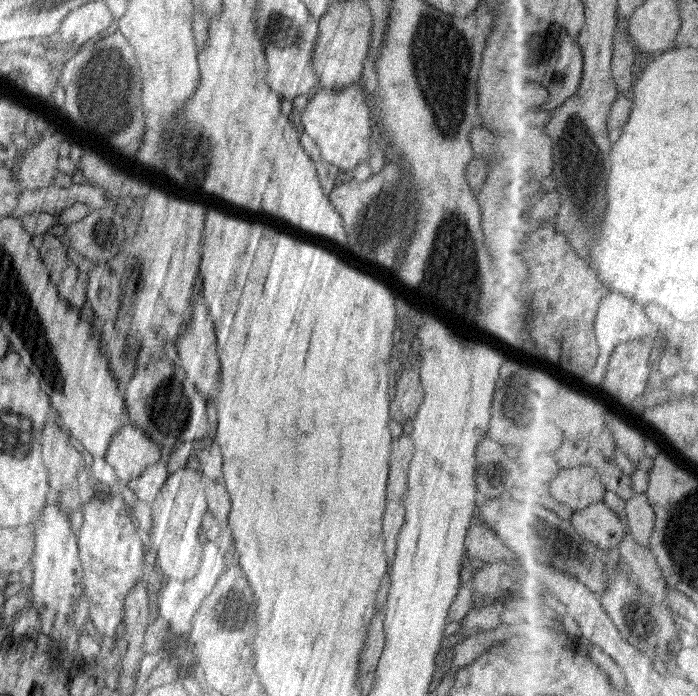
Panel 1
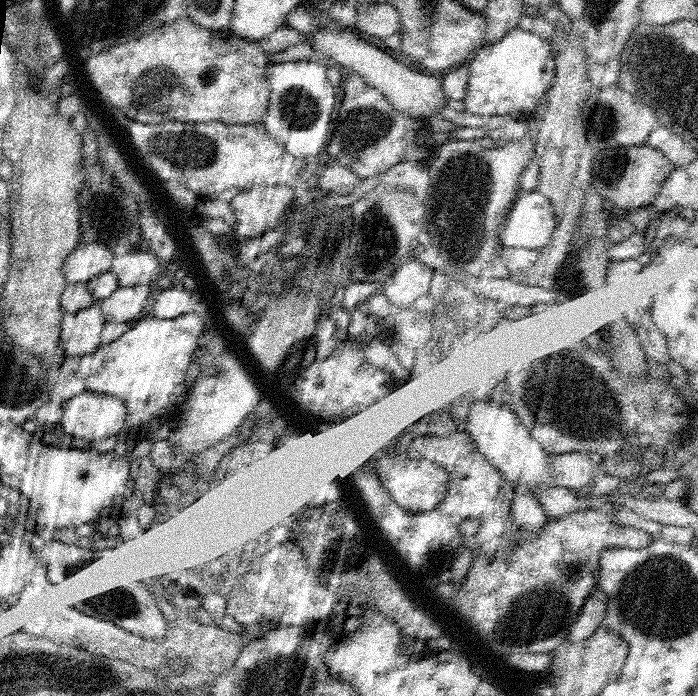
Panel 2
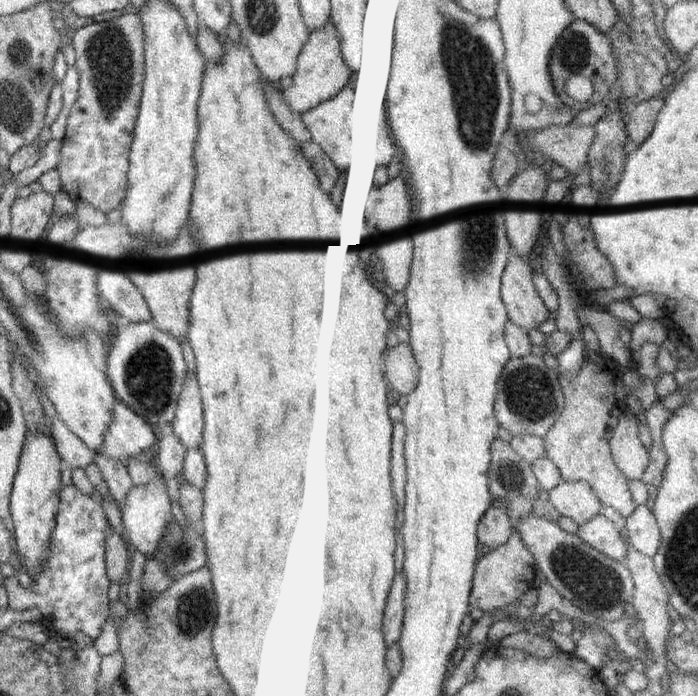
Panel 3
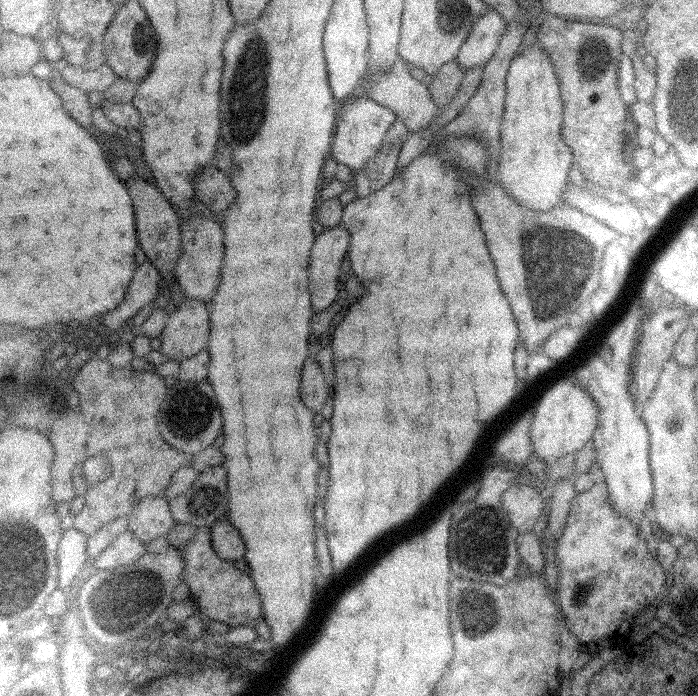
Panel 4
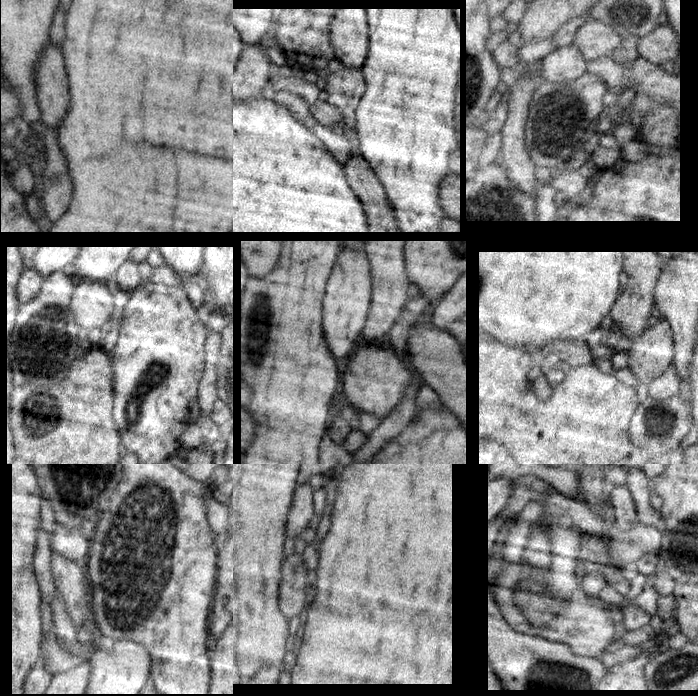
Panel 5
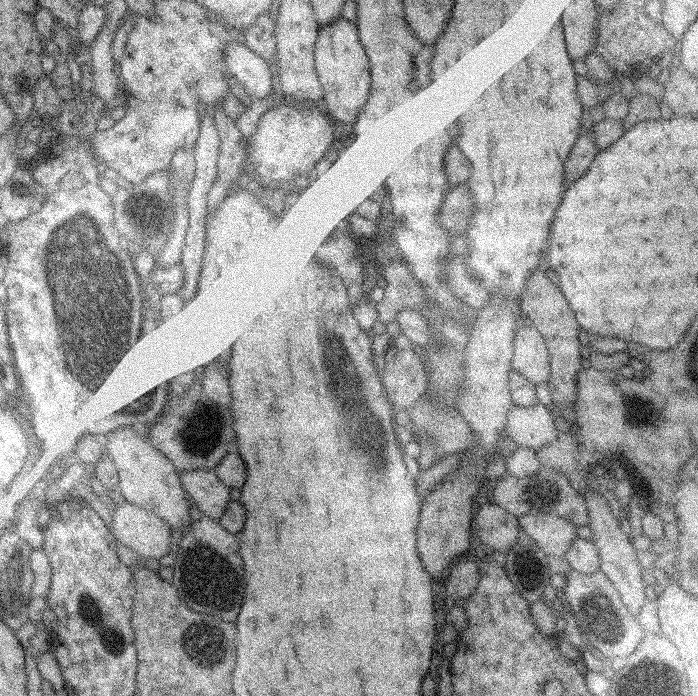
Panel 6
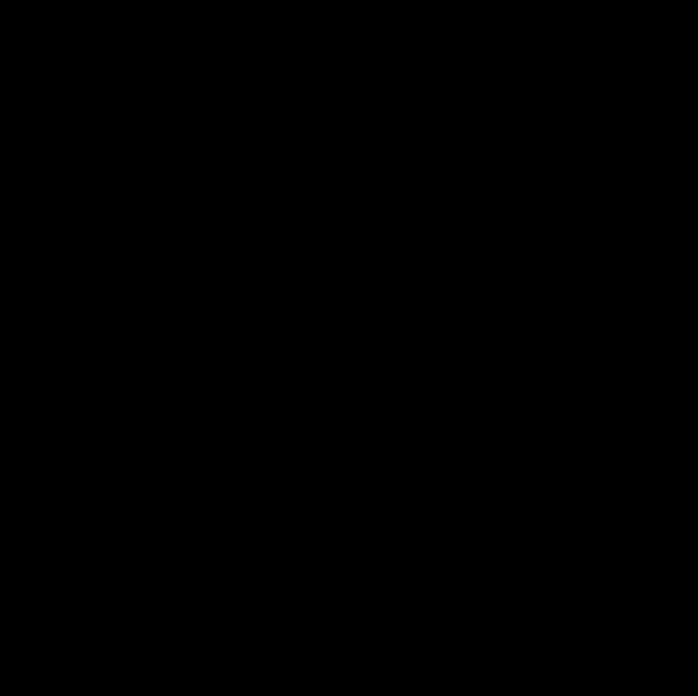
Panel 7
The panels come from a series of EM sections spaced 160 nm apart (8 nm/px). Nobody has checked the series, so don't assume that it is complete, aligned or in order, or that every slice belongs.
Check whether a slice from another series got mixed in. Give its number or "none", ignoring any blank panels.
2

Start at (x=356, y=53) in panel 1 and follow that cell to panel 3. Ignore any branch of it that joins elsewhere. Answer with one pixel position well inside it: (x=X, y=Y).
(x=321, y=72)

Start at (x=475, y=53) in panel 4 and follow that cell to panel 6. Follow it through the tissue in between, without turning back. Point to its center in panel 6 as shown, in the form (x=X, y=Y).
(x=242, y=62)

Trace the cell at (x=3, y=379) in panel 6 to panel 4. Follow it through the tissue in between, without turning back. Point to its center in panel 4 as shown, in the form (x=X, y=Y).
(x=655, y=344)

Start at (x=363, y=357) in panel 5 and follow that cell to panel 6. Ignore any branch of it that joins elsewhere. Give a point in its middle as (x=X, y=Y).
(x=289, y=140)

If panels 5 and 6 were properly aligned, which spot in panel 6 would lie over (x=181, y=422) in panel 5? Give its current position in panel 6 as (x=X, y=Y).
(x=67, y=649)

